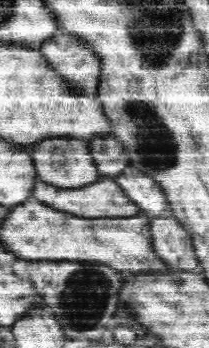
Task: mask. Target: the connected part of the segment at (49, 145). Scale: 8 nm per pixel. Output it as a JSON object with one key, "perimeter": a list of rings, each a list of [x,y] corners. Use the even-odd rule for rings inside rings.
{"perimeter":[[[75,138],[49,139],[32,145],[31,151],[34,154],[37,173],[39,173],[38,180],[47,183],[47,185],[53,185],[53,187],[59,187],[59,189],[81,189],[81,187],[93,185],[101,179],[101,173],[97,169],[95,159],[91,155],[91,148],[87,142],[83,143],[83,141]],[[55,150],[63,153],[66,157],[66,167],[63,167],[63,169],[53,169],[51,157]]]}

